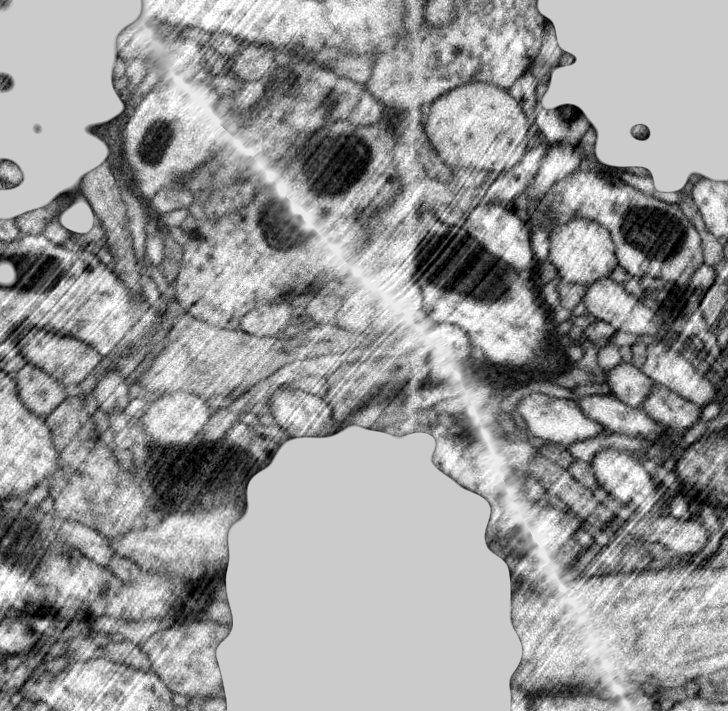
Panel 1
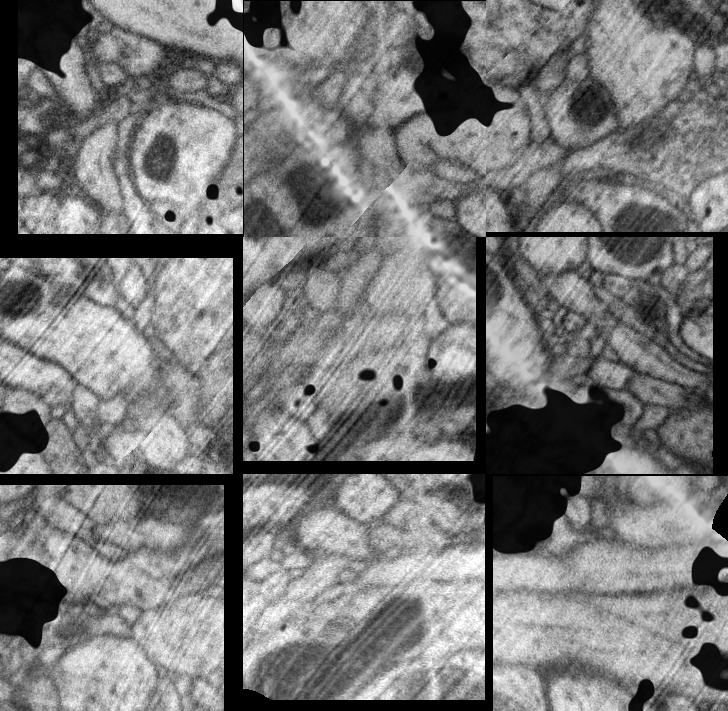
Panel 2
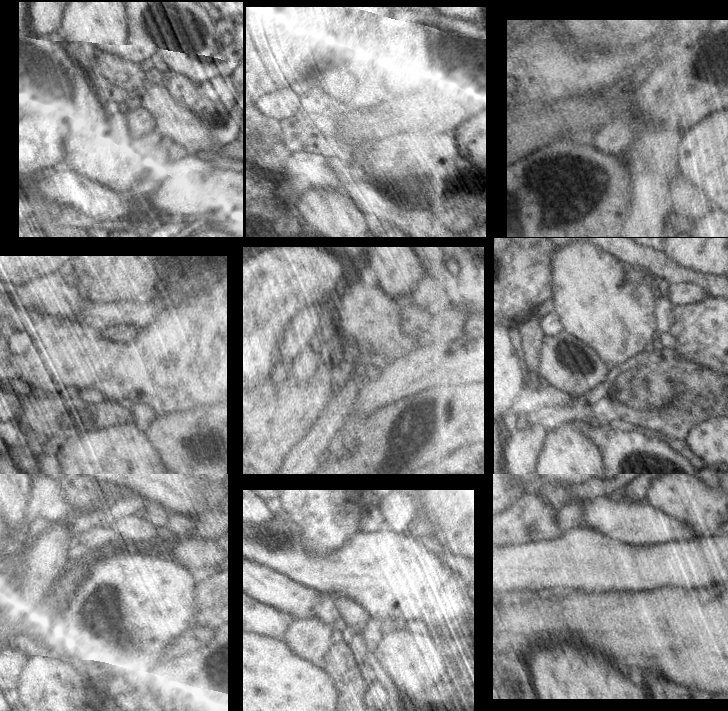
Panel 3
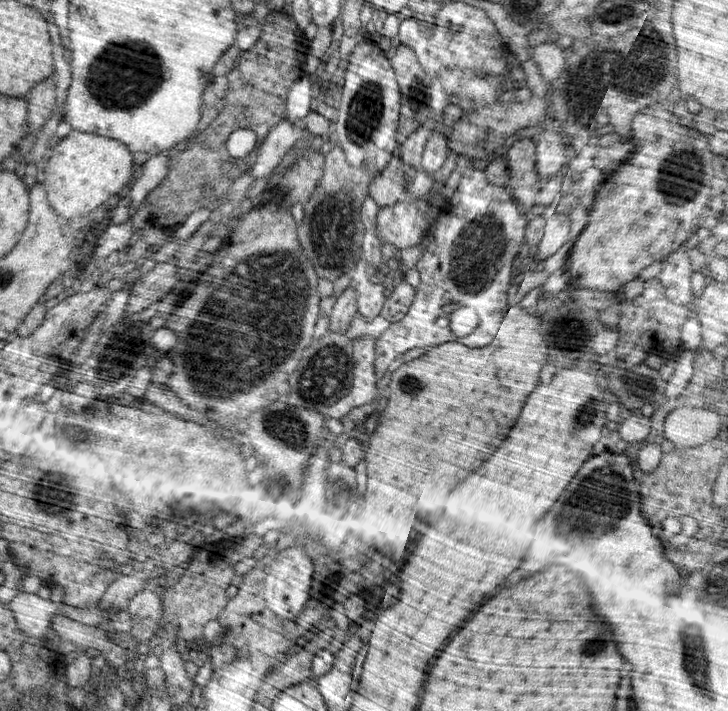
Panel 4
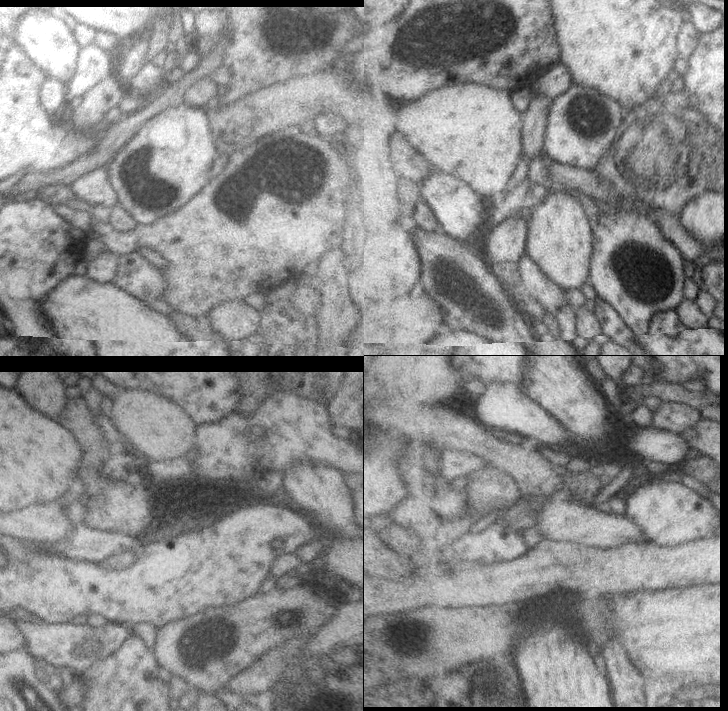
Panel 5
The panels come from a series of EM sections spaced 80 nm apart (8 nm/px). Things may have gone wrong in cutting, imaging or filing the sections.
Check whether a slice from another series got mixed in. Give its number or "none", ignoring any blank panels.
4

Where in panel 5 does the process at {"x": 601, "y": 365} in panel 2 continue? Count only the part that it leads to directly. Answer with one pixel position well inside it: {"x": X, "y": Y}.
{"x": 675, "y": 417}

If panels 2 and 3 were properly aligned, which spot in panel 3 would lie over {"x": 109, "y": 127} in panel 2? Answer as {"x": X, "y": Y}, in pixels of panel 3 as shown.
{"x": 47, "y": 568}

